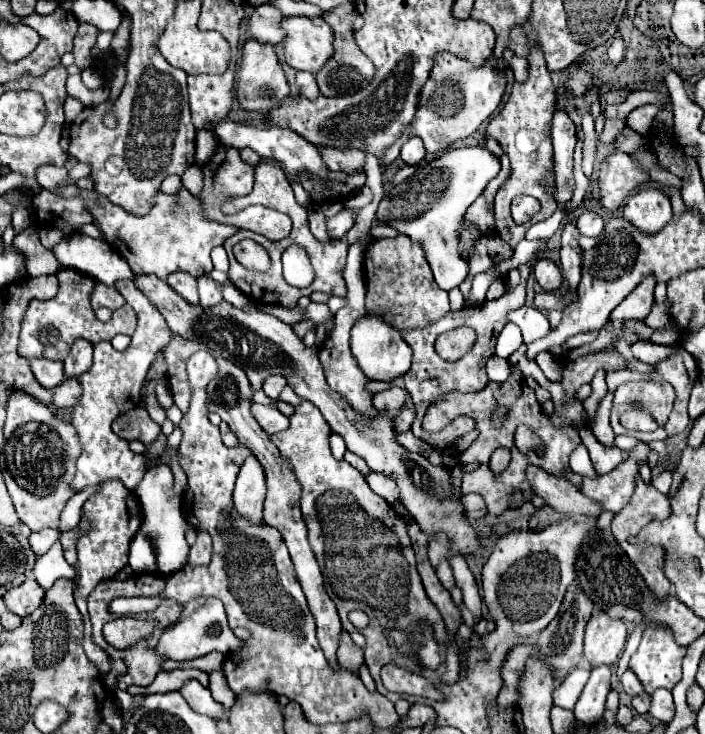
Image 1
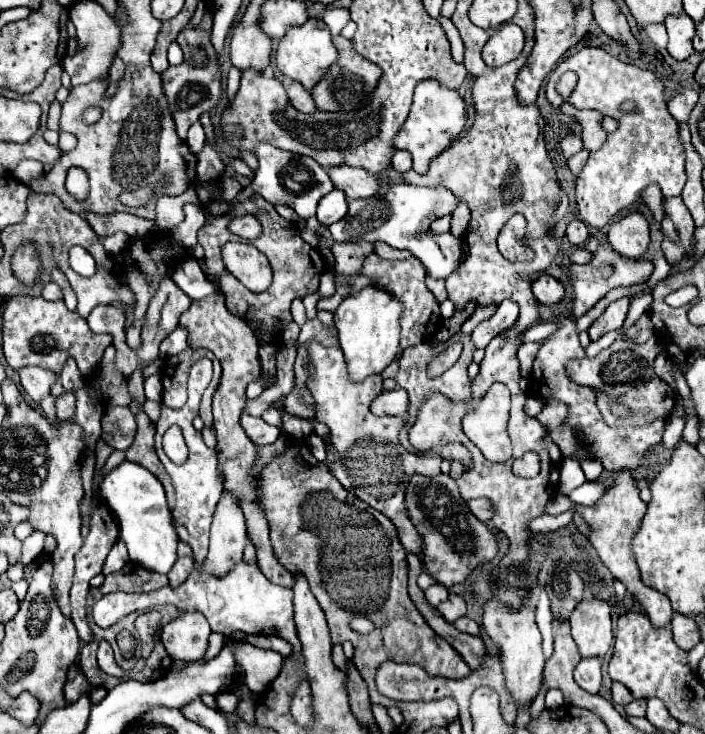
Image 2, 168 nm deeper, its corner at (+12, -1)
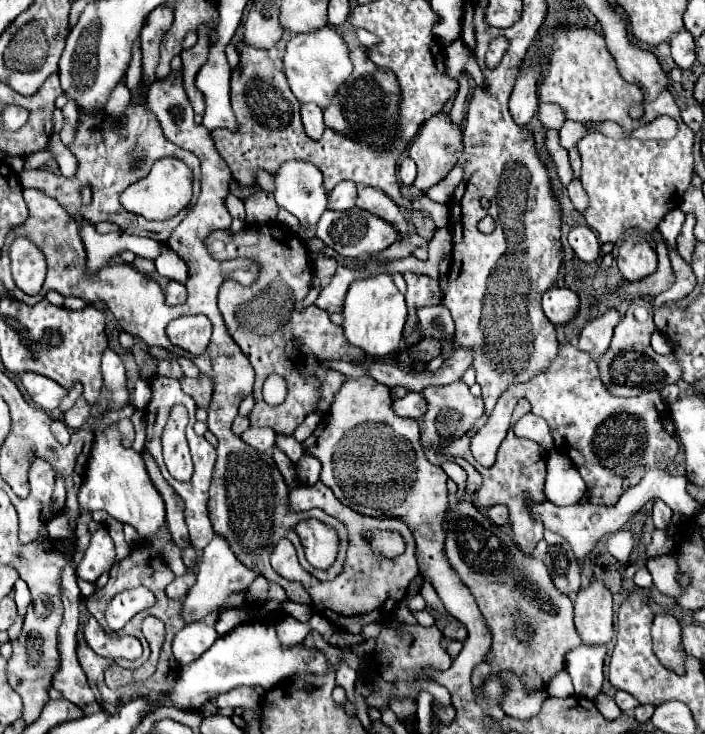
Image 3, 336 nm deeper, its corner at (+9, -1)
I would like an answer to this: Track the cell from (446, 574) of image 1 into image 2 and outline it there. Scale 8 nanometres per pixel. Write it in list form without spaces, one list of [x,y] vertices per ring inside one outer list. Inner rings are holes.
[[[434,584],[424,592],[424,598],[430,606],[438,606],[440,602],[444,602],[448,598],[448,590],[442,584]]]

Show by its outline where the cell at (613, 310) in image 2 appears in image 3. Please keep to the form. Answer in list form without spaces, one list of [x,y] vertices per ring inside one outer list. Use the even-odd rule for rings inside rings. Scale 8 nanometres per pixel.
[[[607,310],[605,314],[593,318],[581,330],[579,350],[583,350],[583,352],[591,352],[593,350],[595,356],[601,356],[609,348],[609,342],[611,342],[611,336],[613,336],[613,328],[617,326],[617,322],[619,322],[619,312],[617,310]]]

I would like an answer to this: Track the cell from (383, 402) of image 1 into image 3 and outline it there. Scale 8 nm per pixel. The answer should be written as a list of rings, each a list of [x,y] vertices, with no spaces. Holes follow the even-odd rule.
[[[407,392],[403,398],[399,398],[399,400],[395,400],[393,402],[393,412],[397,414],[397,416],[401,416],[401,418],[421,418],[423,416],[423,412],[427,410],[427,404],[425,404],[425,400],[421,398],[421,394],[417,394],[417,392]]]

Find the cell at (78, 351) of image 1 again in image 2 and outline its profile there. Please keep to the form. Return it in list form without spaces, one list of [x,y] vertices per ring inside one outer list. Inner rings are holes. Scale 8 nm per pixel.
[[[68,360],[68,364],[64,366],[64,372],[58,376],[56,384],[52,386],[52,396],[58,398],[58,396],[62,396],[66,392],[76,392],[82,384],[84,384],[84,376],[76,368],[76,362]]]

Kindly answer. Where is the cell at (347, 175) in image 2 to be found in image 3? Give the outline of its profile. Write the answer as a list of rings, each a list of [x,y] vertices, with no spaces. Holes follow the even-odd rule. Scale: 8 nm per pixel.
[[[357,184],[359,196],[357,196],[357,208],[369,210],[387,222],[395,224],[395,228],[401,232],[401,236],[407,236],[407,220],[401,212],[401,208],[385,194],[379,192],[379,188],[367,188],[365,184]]]

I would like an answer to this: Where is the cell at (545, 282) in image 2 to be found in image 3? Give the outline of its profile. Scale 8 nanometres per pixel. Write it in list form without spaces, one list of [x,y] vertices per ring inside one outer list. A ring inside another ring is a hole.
[[[553,286],[543,294],[543,310],[553,324],[569,322],[575,316],[577,308],[579,308],[579,298],[569,288]]]

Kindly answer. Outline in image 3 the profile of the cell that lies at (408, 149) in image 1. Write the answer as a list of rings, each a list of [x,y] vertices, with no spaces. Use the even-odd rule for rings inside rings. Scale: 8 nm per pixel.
[[[405,156],[401,160],[401,164],[399,164],[399,178],[401,178],[403,184],[411,186],[413,180],[415,180],[415,176],[417,176],[417,166],[415,166],[415,162],[409,156]]]

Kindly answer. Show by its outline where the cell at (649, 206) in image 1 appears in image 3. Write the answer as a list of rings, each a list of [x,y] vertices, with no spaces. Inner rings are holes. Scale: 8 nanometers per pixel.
[[[629,234],[617,246],[617,264],[621,274],[629,282],[635,282],[657,270],[657,254],[647,238],[641,234]]]

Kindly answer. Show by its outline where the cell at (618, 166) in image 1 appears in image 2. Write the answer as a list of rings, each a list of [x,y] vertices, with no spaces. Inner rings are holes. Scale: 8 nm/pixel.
[[[584,46],[552,70],[546,84],[546,98],[550,104],[562,104],[556,84],[564,72],[574,72],[578,76],[576,88],[570,94],[570,102],[576,108],[598,110],[618,122],[618,130],[608,134],[604,146],[588,156],[588,162],[576,180],[576,206],[582,222],[592,228],[604,228],[614,222],[622,210],[642,202],[642,192],[650,184],[658,184],[664,198],[680,196],[686,180],[684,146],[678,122],[666,108],[664,84],[656,78],[656,74],[620,62],[602,48]],[[624,100],[636,102],[638,110],[634,114],[622,114],[618,106]]]

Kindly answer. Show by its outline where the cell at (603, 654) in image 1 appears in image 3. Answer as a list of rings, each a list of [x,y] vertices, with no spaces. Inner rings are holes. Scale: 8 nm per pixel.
[[[593,582],[575,598],[575,628],[587,646],[609,644],[613,638],[613,600],[611,592]]]

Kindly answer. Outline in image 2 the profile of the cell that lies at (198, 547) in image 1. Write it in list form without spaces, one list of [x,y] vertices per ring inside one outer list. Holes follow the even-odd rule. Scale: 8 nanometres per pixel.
[[[178,558],[178,562],[174,564],[174,568],[168,572],[168,580],[170,580],[172,588],[180,586],[188,578],[188,574],[192,572],[192,568],[194,568],[192,558]]]

